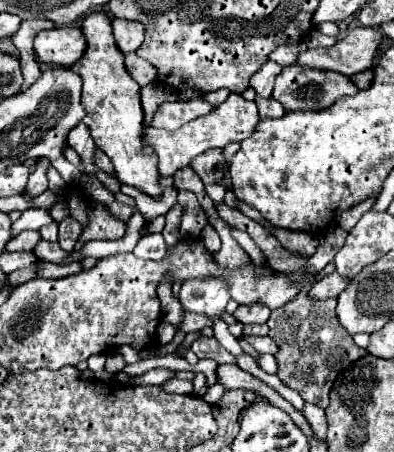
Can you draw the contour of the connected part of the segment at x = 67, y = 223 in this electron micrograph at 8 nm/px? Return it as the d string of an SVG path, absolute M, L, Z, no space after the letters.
M67 217L63 223L59 223L59 245L65 251L73 251L81 233L83 233L83 227L73 217Z

